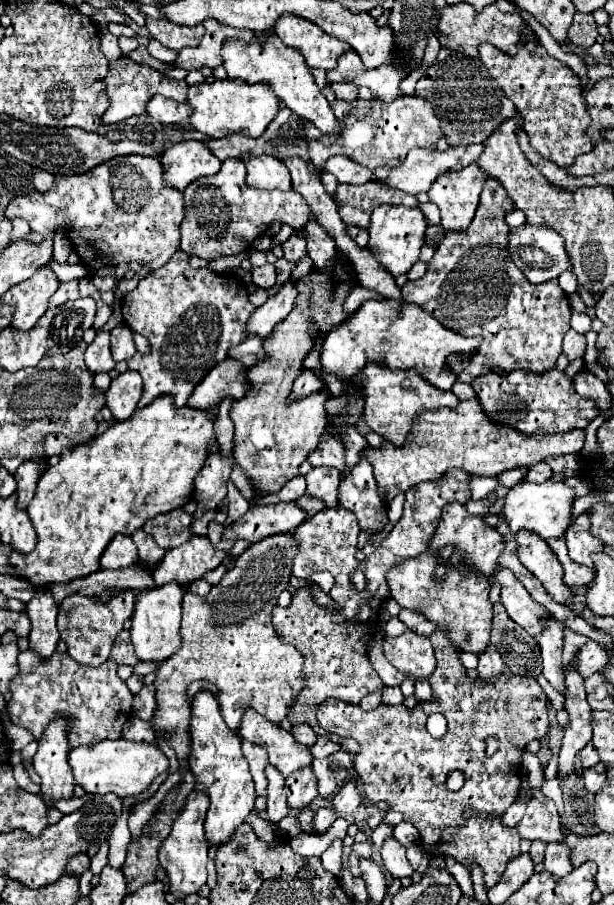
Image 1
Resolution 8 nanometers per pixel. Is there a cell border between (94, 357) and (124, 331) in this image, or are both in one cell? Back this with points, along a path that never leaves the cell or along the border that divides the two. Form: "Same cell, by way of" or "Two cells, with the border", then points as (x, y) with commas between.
Two cells, with the border (110, 332), (110, 349), (112, 352), (113, 360), (115, 360), (116, 363)

